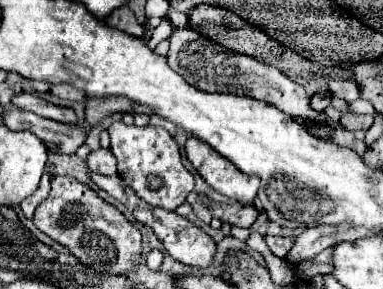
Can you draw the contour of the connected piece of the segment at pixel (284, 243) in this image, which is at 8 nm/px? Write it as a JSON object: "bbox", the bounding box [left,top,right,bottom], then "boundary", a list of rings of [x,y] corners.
{"bbox":[265,234,295,258],"boundary":[[[265,234],[265,242],[269,246],[269,250],[277,256],[277,258],[285,258],[289,254],[289,250],[293,248],[293,242],[295,238],[279,238],[279,236],[271,236],[271,234]]]}

